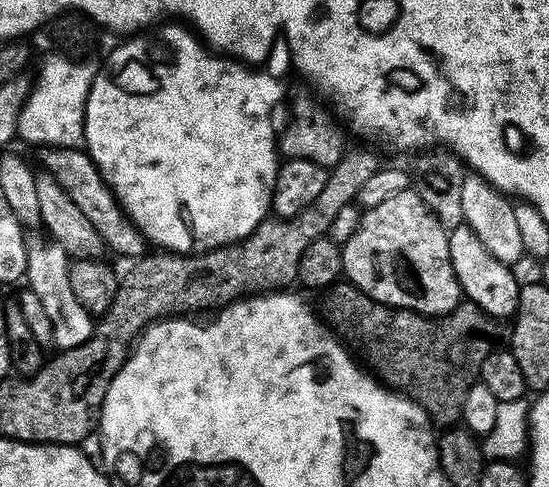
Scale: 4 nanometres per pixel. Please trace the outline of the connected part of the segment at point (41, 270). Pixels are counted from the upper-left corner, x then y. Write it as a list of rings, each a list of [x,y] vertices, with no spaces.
[[[46,238],[28,242],[26,286],[45,305],[45,314],[53,324],[53,344],[59,351],[67,351],[70,347],[89,341],[95,331],[96,320],[90,311],[77,301],[73,288],[69,285],[69,256],[61,245]]]

